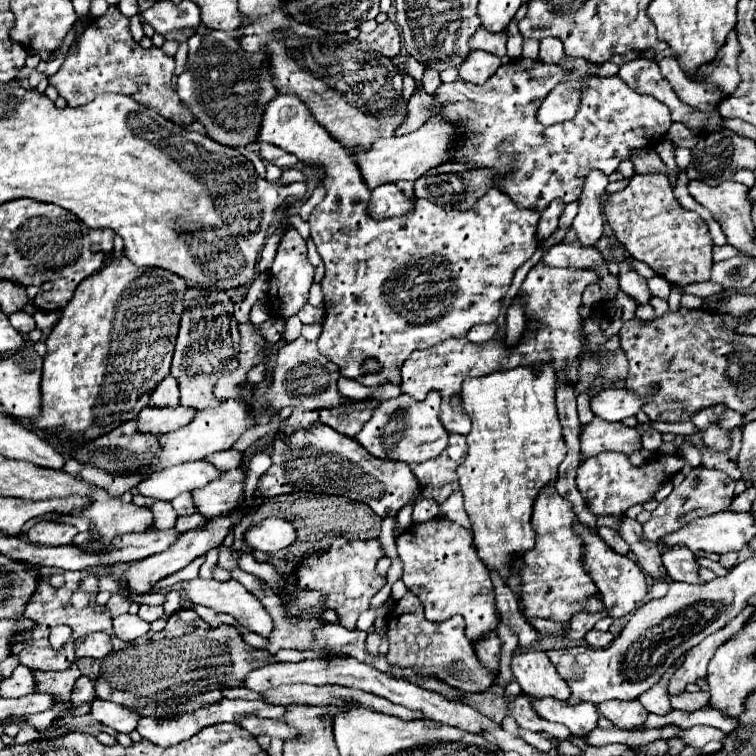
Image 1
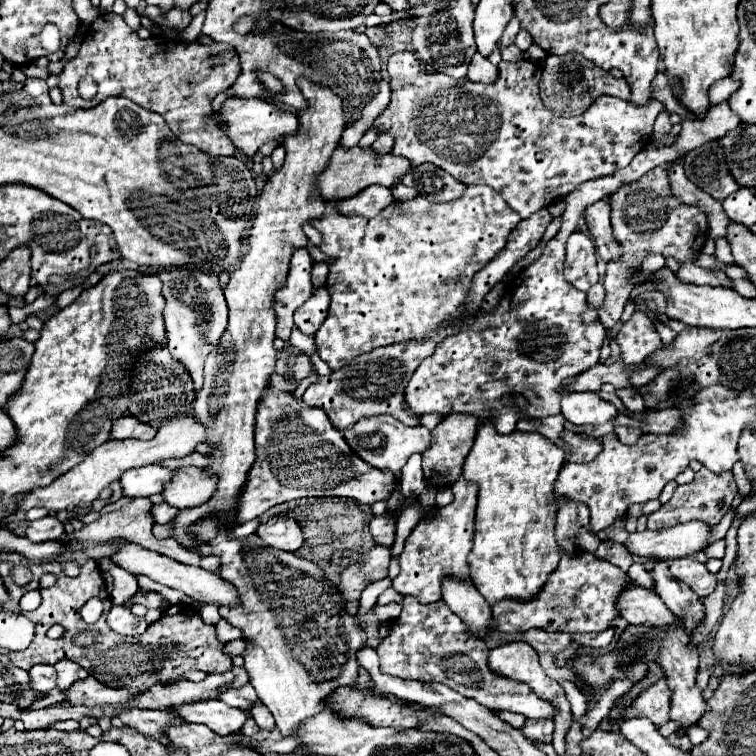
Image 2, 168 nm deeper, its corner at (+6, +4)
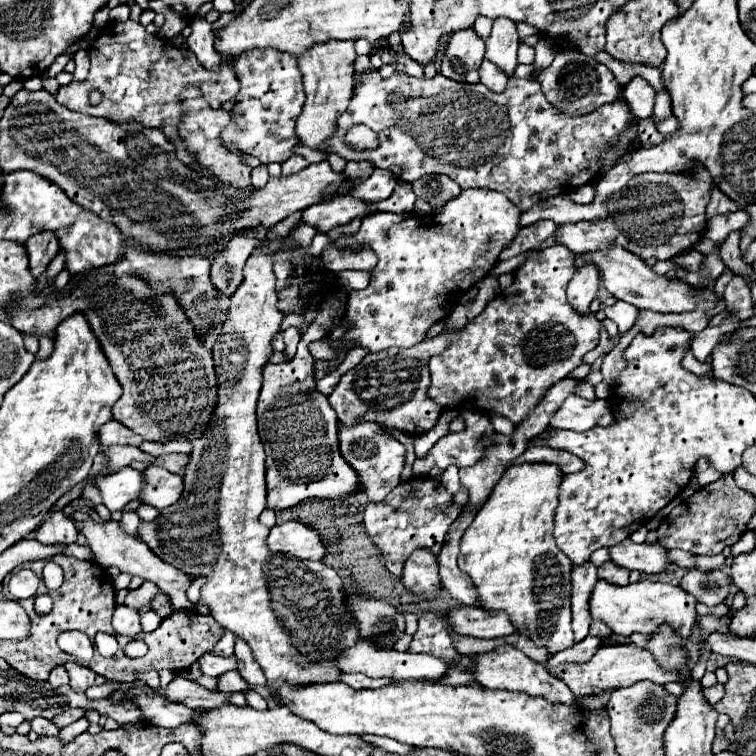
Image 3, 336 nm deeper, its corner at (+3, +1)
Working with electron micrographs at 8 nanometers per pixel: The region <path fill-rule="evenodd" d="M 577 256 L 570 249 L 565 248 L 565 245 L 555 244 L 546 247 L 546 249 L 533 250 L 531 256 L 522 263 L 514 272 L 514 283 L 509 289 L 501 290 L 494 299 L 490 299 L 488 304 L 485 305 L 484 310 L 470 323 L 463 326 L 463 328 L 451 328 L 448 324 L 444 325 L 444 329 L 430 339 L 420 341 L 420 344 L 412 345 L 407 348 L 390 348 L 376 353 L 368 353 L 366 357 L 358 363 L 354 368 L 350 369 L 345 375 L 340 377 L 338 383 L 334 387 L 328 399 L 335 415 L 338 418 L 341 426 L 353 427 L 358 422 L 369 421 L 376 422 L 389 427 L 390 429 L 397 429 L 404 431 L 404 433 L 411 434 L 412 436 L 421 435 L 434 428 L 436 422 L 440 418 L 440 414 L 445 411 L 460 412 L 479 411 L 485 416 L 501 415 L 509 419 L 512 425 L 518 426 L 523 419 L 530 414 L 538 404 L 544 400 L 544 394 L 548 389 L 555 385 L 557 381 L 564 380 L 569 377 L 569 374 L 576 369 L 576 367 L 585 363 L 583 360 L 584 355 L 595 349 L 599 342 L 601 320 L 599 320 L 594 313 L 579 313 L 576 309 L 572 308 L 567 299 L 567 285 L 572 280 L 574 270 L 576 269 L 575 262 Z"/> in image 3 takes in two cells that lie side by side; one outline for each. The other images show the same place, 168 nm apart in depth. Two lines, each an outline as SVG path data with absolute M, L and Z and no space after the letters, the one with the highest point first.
M555 244L533 250L531 256L514 272L514 283L490 299L484 310L463 326L458 341L429 362L430 385L427 396L445 411L479 411L485 416L501 415L518 426L557 381L564 380L576 367L585 363L584 355L599 342L601 320L594 313L579 313L567 299L567 285L572 280L577 256L565 245Z
M446 324L438 335L424 339L420 344L368 353L358 365L340 377L332 394L328 395L341 426L353 427L363 421L376 422L414 437L433 429L443 410L427 396L429 362L458 341L461 330Z

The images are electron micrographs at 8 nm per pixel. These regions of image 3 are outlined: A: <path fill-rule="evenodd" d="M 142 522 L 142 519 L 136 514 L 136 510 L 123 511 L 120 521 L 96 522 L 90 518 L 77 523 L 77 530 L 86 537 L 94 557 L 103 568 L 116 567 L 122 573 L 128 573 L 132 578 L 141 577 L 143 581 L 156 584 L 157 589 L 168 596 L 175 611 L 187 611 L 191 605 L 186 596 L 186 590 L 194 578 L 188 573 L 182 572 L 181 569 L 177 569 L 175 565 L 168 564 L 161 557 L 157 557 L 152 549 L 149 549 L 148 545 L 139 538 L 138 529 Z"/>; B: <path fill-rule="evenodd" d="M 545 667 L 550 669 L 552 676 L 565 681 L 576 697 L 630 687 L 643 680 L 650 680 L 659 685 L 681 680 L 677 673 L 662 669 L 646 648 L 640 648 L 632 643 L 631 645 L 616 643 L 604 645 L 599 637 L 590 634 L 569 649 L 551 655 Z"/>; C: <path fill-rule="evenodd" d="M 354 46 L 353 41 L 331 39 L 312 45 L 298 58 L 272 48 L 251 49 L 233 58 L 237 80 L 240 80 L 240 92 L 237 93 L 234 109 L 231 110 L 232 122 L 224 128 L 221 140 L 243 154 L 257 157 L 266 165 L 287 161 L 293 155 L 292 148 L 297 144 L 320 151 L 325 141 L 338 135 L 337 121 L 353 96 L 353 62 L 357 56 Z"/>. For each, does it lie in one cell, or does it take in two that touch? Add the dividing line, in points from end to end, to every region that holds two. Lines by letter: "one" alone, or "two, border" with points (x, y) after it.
A: two, border (117, 521), (117, 524), (125, 532), (138, 537)
B: two, border (603, 644), (585, 661), (562, 662), (550, 669)
C: two, border (297, 58), (296, 64), (301, 73), (304, 94), (304, 102), (294, 126), (299, 143)

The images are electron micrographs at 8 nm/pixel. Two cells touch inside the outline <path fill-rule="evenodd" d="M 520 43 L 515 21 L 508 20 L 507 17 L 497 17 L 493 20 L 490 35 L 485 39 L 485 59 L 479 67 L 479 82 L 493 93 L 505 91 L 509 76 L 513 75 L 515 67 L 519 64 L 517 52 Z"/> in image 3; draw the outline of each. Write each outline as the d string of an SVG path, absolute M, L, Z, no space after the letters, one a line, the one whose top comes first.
M497 17L493 20L489 37L485 39L484 58L512 76L519 64L517 52L520 43L516 22L507 17Z
M487 59L482 60L479 67L479 82L492 90L493 93L499 94L505 91L508 78L509 76L500 67Z

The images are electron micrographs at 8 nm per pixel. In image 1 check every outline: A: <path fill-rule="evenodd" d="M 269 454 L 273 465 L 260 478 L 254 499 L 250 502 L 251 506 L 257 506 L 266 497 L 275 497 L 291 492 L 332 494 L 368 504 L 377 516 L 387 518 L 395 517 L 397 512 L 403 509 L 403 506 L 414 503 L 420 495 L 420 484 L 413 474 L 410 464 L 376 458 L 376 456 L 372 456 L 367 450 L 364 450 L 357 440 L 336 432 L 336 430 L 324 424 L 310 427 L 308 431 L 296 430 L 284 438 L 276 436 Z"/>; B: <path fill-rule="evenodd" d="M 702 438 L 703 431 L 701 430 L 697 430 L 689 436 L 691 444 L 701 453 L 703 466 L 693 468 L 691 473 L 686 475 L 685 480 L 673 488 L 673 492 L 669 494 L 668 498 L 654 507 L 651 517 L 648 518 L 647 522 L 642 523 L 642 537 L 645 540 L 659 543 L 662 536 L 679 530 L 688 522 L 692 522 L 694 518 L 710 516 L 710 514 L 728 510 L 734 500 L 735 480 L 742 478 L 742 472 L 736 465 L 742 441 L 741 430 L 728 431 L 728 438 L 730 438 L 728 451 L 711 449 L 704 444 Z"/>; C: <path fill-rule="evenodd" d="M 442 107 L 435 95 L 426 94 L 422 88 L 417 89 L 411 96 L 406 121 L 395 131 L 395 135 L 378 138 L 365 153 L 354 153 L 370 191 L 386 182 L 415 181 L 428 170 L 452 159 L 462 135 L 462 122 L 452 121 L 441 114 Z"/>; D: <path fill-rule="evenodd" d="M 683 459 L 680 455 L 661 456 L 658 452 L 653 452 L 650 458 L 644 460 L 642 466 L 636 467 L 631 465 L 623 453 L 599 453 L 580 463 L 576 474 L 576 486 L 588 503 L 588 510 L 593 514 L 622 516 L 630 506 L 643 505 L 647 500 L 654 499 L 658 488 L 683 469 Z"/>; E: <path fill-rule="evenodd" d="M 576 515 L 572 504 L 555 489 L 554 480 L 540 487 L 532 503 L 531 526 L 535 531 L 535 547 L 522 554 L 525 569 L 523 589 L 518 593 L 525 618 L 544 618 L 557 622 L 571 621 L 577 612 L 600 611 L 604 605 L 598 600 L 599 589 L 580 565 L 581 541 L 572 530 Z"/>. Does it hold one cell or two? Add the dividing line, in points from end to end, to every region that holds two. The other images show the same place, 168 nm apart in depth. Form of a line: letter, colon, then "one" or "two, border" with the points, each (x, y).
A: one
B: two, border (702, 467), (719, 469), (735, 479)
C: two, border (439, 113), (435, 112), (417, 129), (395, 135)
D: one
E: one

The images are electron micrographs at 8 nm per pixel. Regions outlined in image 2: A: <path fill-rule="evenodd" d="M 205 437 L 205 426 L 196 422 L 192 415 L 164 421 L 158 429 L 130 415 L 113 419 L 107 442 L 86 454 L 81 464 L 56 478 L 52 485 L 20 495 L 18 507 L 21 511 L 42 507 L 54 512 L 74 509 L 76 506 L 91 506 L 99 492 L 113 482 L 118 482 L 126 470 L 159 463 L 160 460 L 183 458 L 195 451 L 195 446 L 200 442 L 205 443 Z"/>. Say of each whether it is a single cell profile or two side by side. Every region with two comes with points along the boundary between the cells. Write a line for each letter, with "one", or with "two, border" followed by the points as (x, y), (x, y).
A: two, border (157, 429), (150, 439), (110, 439)

